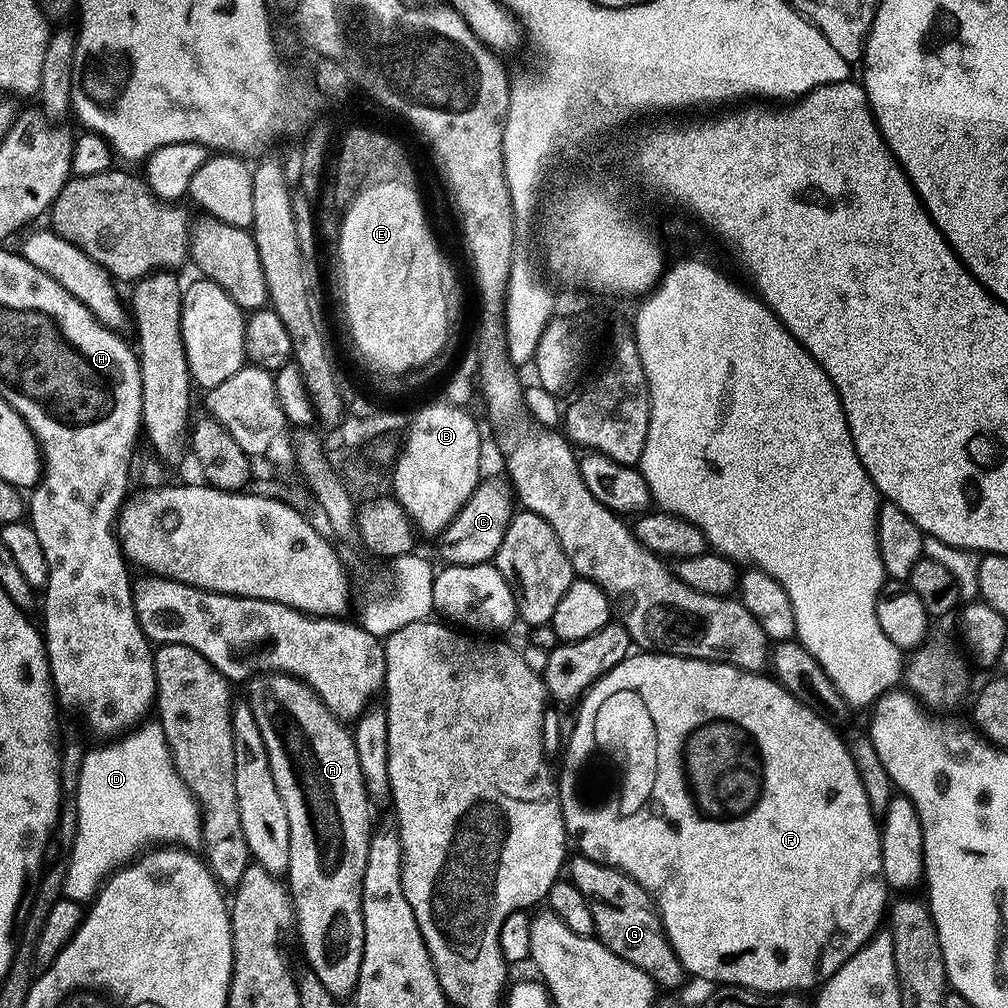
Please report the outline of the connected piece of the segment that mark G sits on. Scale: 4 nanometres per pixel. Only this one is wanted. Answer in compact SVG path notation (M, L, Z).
M579 854L567 861L566 872L572 884L582 890L582 898L586 898L590 914L594 914L596 939L601 940L611 952L618 954L618 958L626 958L630 966L646 970L646 974L650 974L652 981L661 989L676 990L672 988L683 986L686 973L682 962L668 941L652 895L637 880L611 864L599 864L597 860Z

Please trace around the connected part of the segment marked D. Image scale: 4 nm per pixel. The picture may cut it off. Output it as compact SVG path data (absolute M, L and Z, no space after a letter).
M158 722L148 723L141 723L111 742L101 743L104 745L93 752L85 751L74 793L76 837L64 879L63 895L69 900L91 901L112 873L133 863L153 846L183 846L192 850L201 843L200 806L176 772L162 726Z

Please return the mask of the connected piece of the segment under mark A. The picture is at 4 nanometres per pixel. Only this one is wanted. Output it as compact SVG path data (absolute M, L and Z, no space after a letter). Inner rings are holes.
M266 672L253 675L247 681L248 696L246 702L252 708L254 718L258 722L258 730L262 730L262 742L266 742L266 754L270 758L270 774L274 774L274 786L278 786L278 795L282 798L282 806L286 806L286 822L290 822L290 862L286 873L286 887L292 897L294 909L294 924L300 927L300 944L304 947L304 956L307 967L312 968L320 978L324 988L335 998L349 997L356 989L359 978L359 968L363 958L363 916L362 916L362 884L366 872L368 844L374 833L372 826L372 812L368 809L370 797L362 770L358 766L358 754L352 741L352 732L347 728L345 721L339 720L330 709L318 698L318 694L308 684L303 684L297 676L290 676L286 672Z

